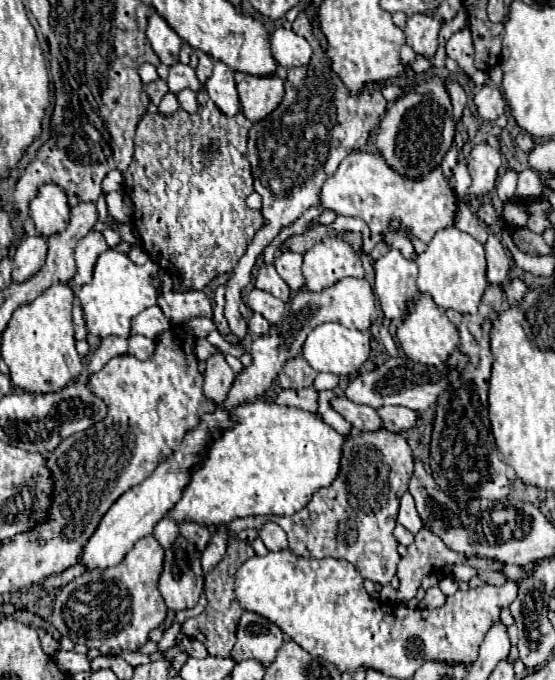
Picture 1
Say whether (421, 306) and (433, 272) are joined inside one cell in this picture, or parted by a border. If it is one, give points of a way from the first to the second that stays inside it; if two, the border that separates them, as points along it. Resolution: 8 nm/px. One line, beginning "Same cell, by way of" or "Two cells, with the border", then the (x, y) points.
Two cells, with the border (420, 293), (430, 295), (430, 297), (434, 299), (434, 303), (436, 303), (438, 307), (441, 307), (445, 310)

